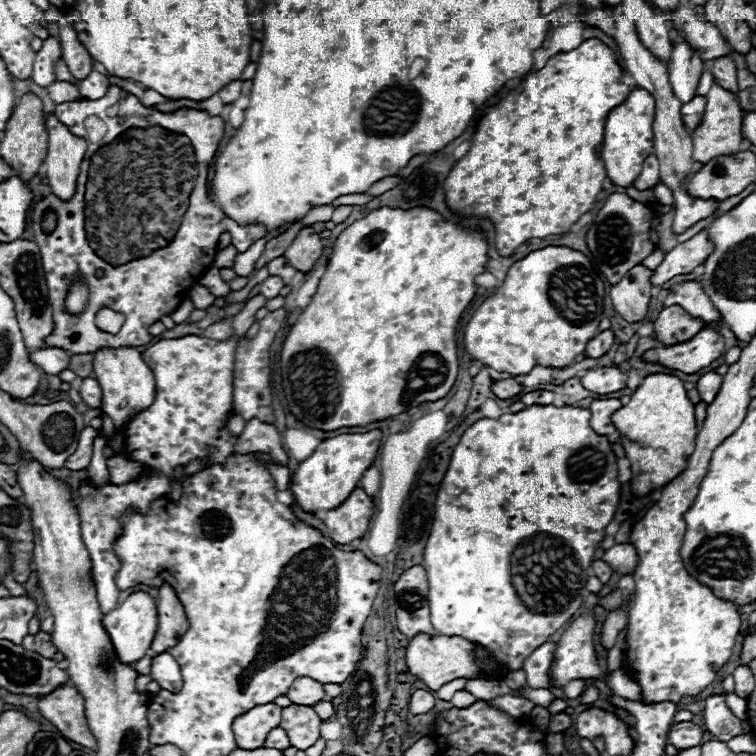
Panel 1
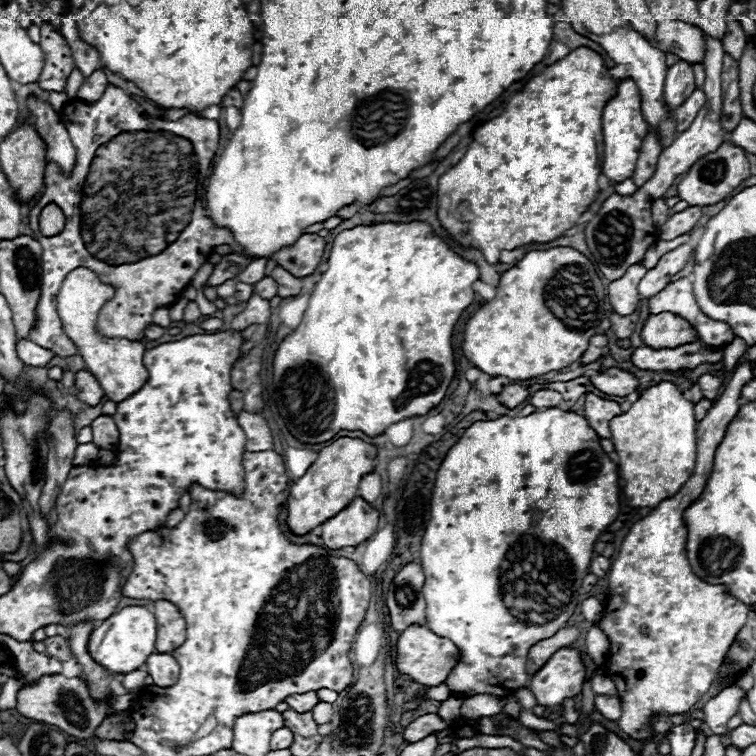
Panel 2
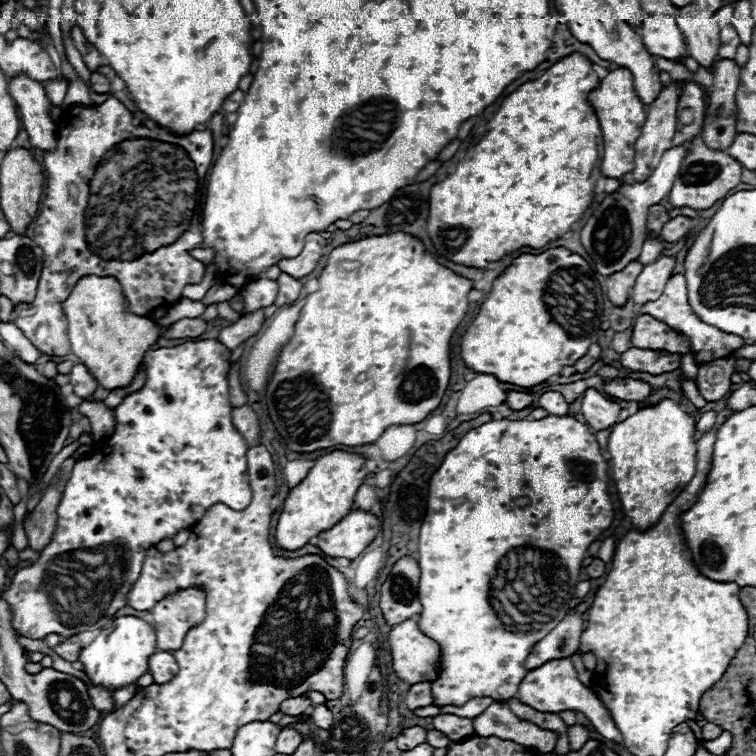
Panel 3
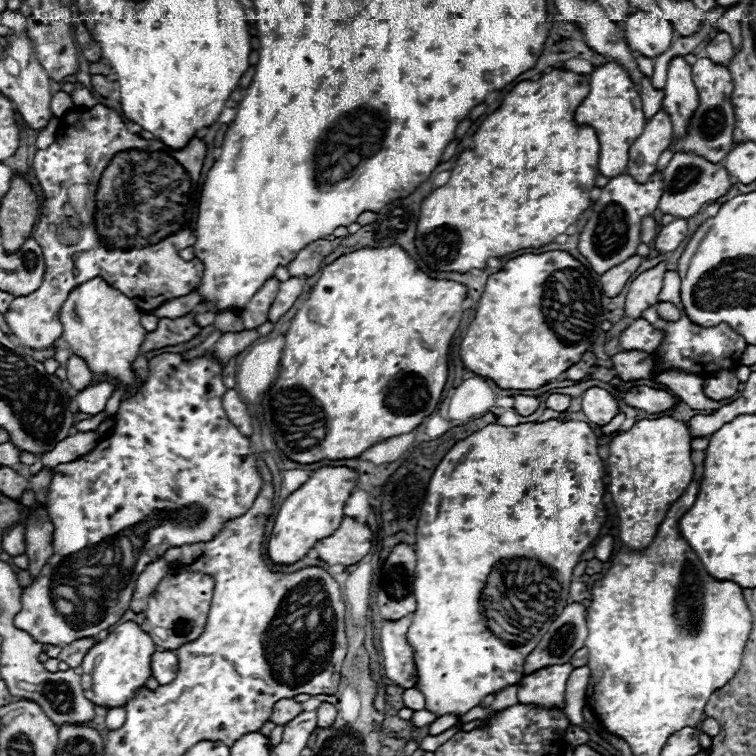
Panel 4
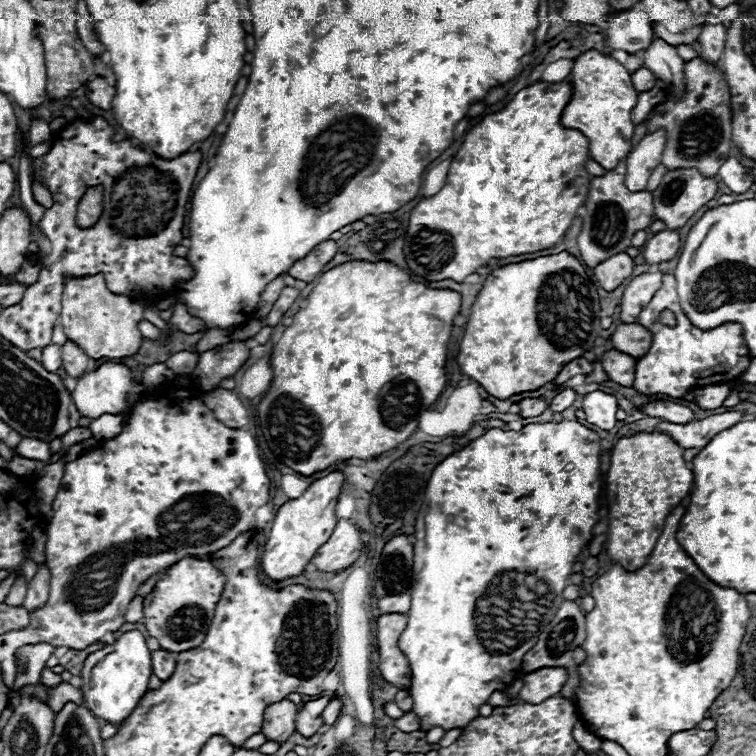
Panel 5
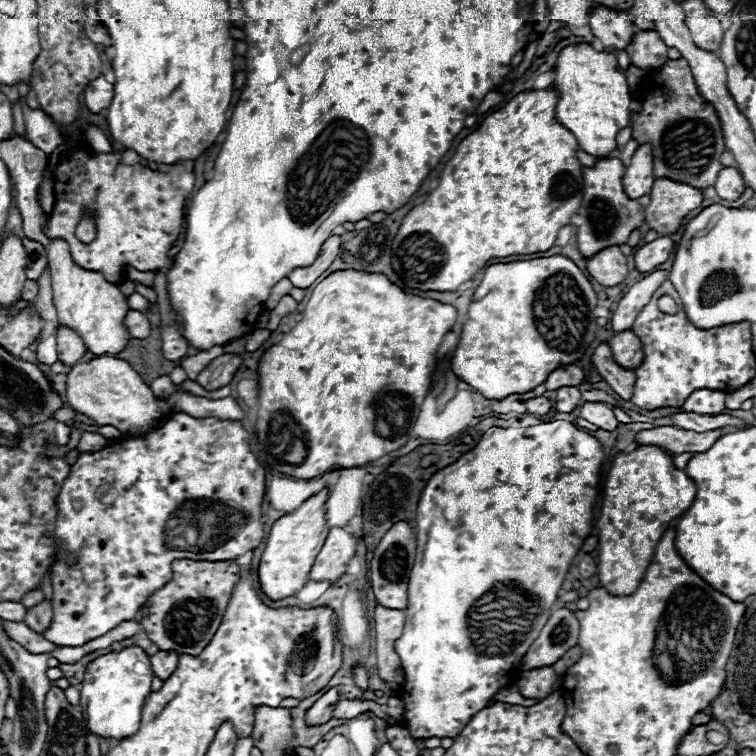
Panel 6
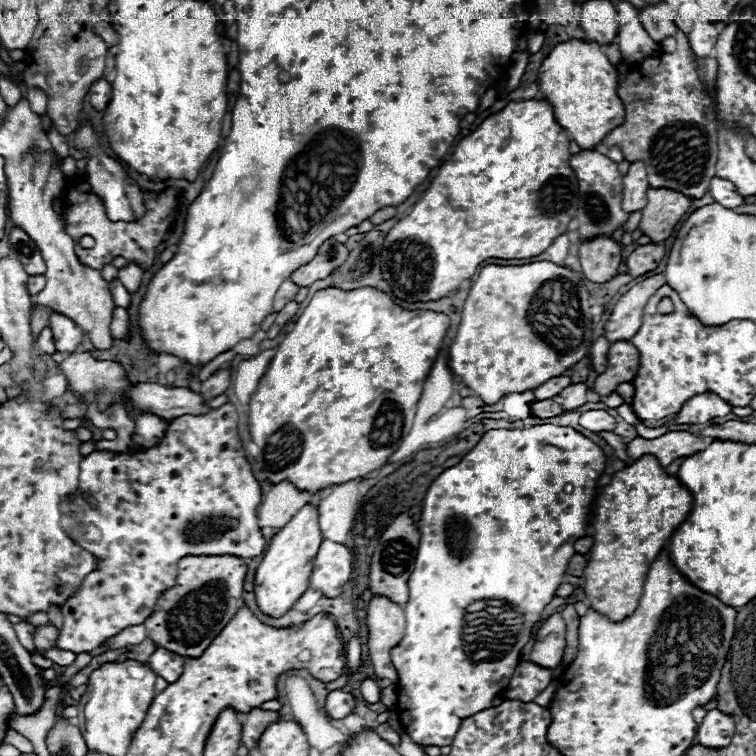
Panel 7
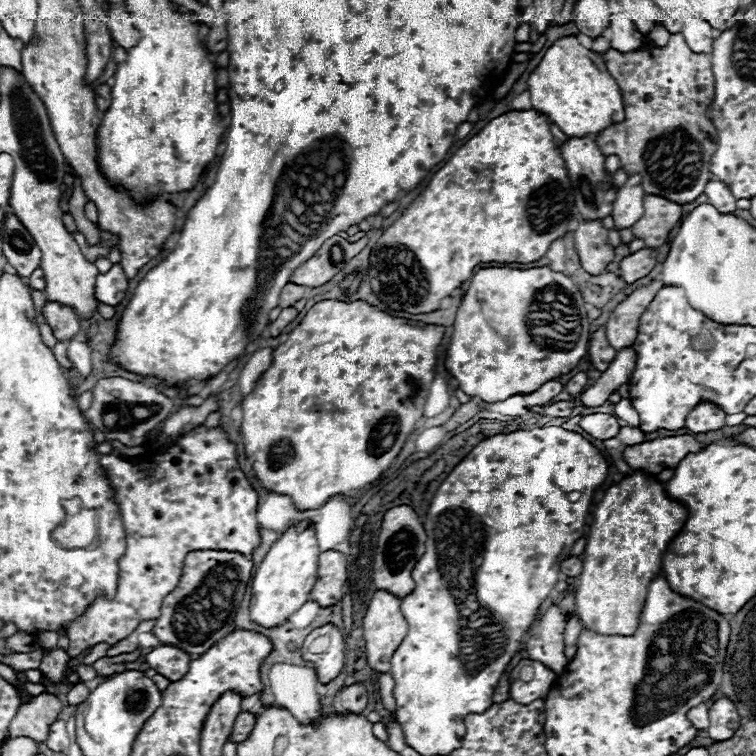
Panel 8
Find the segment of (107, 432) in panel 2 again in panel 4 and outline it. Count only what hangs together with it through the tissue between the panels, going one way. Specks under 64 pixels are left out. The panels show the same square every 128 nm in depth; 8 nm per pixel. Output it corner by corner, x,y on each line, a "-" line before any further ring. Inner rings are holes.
100,380
96,384
90,384
86,386
82,392
76,394
76,404
78,404
78,410
84,412
84,414
98,414
104,410
108,398
114,394
116,386
106,382
106,380

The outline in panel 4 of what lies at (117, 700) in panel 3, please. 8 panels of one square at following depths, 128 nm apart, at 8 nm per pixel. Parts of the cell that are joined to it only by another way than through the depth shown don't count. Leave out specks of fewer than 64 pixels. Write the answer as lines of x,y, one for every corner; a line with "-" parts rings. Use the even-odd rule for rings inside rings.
124,708
108,710
108,714
106,714
106,728
108,730
118,730
122,726
124,718
126,718
126,710

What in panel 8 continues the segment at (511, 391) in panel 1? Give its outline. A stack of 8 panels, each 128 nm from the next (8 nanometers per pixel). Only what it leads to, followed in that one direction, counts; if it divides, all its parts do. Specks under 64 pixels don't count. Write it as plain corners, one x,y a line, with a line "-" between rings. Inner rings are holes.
560,400
560,402
554,402
554,404
544,406
544,416
552,416
552,418
568,418
576,406
578,406
578,404
572,402
572,400
570,400
570,402

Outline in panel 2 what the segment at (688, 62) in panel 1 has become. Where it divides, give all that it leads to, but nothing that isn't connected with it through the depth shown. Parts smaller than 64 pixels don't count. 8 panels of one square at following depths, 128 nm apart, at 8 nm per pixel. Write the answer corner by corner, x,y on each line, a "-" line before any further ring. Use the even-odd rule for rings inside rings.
678,60
666,74
664,80
664,102
670,114
696,90
692,66
684,60

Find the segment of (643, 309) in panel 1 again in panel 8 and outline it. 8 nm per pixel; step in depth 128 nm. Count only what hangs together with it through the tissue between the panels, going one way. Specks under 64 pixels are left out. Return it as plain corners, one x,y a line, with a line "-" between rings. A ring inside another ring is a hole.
576,214
578,228
574,230
574,244
580,256
580,264
588,274
602,274
608,262
614,258
614,248
606,244
606,228
602,222
586,222

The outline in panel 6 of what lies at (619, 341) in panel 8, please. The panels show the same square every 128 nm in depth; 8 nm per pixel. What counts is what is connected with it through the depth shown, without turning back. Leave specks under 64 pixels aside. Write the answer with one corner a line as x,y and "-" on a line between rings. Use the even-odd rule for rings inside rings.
654,270
650,272
644,280
636,282
626,296
618,302
614,316
612,316
612,332
624,332
630,330
634,326
634,320
638,316
638,312
646,306
646,302
650,300
650,296
654,294
654,290
668,278
666,270

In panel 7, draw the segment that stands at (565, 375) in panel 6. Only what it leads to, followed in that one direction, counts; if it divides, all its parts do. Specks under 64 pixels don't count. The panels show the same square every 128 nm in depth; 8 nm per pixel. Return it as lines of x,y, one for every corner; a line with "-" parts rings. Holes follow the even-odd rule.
556,376
556,378
550,378
548,382
544,382
542,386
538,386
534,390
534,398
540,402
540,400
546,400
546,398
554,398
558,396
566,386
570,386
570,378
566,376

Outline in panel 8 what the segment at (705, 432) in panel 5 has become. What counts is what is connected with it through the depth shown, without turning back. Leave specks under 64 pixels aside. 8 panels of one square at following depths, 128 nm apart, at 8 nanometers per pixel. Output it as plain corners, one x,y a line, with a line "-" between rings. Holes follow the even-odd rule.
670,436
628,446
624,460
632,470
660,474
664,468
676,468
686,454
696,452
700,452
700,444
692,436

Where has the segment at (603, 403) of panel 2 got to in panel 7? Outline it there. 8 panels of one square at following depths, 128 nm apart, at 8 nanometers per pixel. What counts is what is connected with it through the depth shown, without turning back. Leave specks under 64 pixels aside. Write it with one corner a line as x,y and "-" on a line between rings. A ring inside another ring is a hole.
588,410
580,416
580,424
590,432
612,432
616,428
616,418
604,410

